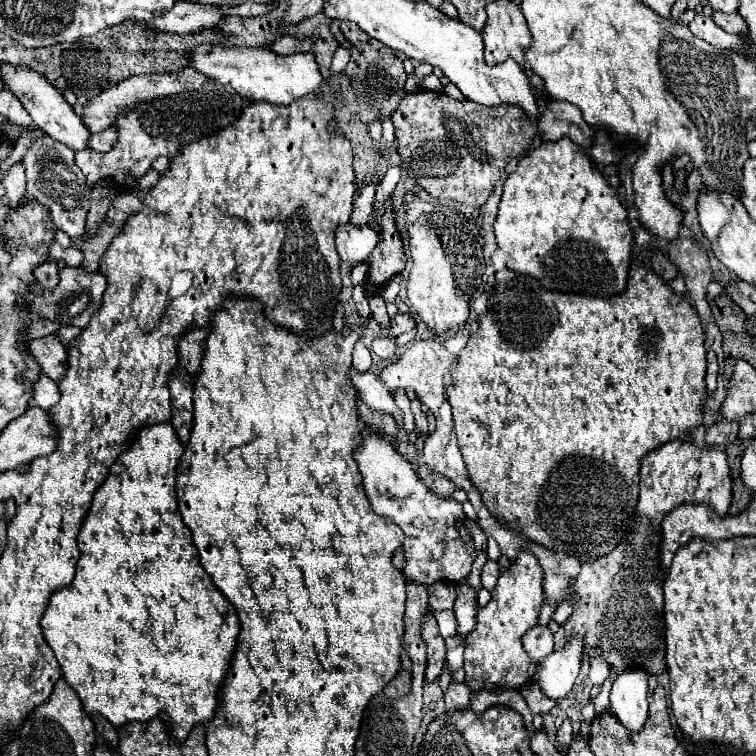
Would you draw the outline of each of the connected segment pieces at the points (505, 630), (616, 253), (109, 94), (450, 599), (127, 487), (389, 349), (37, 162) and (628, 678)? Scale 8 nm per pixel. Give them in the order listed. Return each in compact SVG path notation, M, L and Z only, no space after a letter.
M521 550L517 560L501 572L491 600L477 612L477 626L467 636L465 644L465 684L471 692L511 688L519 690L525 682L535 676L535 662L525 654L521 636L537 624L537 614L543 604L543 572L539 560L529 552Z
M569 138L543 142L539 148L531 150L519 160L517 170L509 174L503 184L503 196L495 220L495 236L499 248L507 254L507 268L525 276L533 276L551 292L611 298L621 294L627 286L635 242L627 210L619 202L617 192L607 184L601 168Z
M183 68L179 72L171 72L171 74L149 74L149 76L131 76L127 80L121 80L121 84L115 84L107 90L103 90L103 94L93 96L89 100L89 104L85 106L85 116L83 122L85 126L97 134L103 132L105 128L111 128L119 116L123 116L125 112L131 112L131 108L135 104L139 104L139 100L153 100L153 98L161 98L161 96L169 96L169 94L179 94L179 92L191 92L191 90L199 90L203 84L207 82L207 78L197 72L195 68Z
M437 580L437 582L427 586L427 592L429 592L429 606L431 606L433 612L437 612L437 610L453 610L455 600L457 600L455 584L445 582L445 580Z
M163 422L163 424L153 424L153 426L143 428L139 432L137 440L133 442L133 446L117 458L117 462L109 468L109 476L103 482L103 486L97 488L97 492L93 496L93 504L89 508L89 514L81 526L81 532L79 532L81 558L77 562L75 578L67 588L57 590L51 596L49 608L41 620L43 636L57 656L57 662L63 670L63 678L77 692L87 714L101 714L115 728L119 728L121 724L131 722L131 720L145 722L145 720L153 720L153 718L161 716L169 734L177 742L185 742L185 738L197 724L209 724L213 720L213 716L217 714L221 682L225 682L225 678L227 678L227 670L231 668L231 660L237 650L237 638L241 632L239 618L237 618L233 604L217 590L217 586L213 584L209 574L203 570L197 548L191 540L191 530L185 526L185 522L179 514L175 484L177 484L177 464L179 464L181 454L183 454L183 444L179 442L177 434L173 432L173 426L169 422Z
M375 338L373 340L373 352L379 358L383 358L383 360L391 358L393 356L393 350L395 350L395 340L385 340L385 338Z
M45 136L43 140L37 140L29 148L29 152L23 158L23 164L27 172L27 192L21 198L21 202L37 200L45 204L53 214L55 226L63 230L65 234L69 234L73 244L79 244L79 240L83 240L83 234L85 234L85 220L87 220L89 204L91 204L91 188L83 172L73 162L73 150L53 140L51 136Z
M629 670L615 678L611 688L611 714L631 732L641 732L647 722L647 674Z

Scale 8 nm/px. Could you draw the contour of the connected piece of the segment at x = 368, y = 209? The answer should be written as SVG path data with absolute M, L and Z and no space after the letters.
M367 184L355 198L353 202L353 214L351 214L351 224L361 226L369 222L369 216L373 212L373 202L375 202L375 186Z

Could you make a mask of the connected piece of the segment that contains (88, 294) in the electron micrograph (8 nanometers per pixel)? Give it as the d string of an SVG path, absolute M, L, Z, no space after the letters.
M65 266L59 272L59 286L55 290L45 290L41 296L31 292L27 302L33 308L33 312L39 312L41 316L45 316L49 320L85 328L89 324L89 320L93 318L93 314L97 314L97 310L101 308L105 288L107 288L107 280L99 272L85 272L83 268Z

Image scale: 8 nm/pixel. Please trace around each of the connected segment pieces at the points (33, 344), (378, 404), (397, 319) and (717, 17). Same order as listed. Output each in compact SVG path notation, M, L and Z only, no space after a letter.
M55 334L29 340L29 350L39 360L45 376L49 376L55 382L61 380L61 374L65 374L67 352L65 352L65 344L61 344L61 340L57 340Z
M353 368L351 382L353 382L353 388L357 392L357 400L365 400L365 404L369 404L369 408L375 408L379 412L393 414L397 422L403 420L403 414L397 408L397 404L393 402L393 396L383 386L383 382L377 380L377 376L373 372L359 372Z
M397 314L391 318L391 334L393 336L399 336L403 332L409 332L415 328L415 318L411 314Z
M713 12L713 22L717 26L721 26L725 32L733 32L733 34L741 34L747 26L743 22L743 18L739 14L723 14L723 12Z

